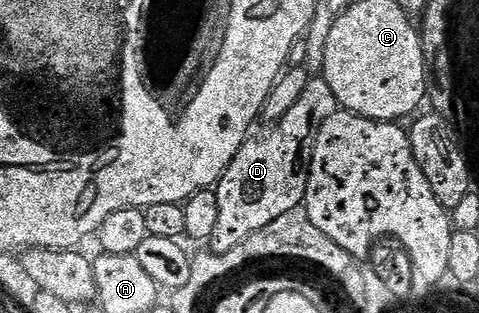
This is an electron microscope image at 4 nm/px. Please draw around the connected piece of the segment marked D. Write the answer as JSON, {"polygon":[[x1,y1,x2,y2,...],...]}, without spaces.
{"polygon":[[309,78,306,89,302,89,302,97,286,117,271,124,265,135,245,139,242,149,238,149,234,161,230,161,214,188,218,197,218,226,210,240,213,252,222,254,242,245,246,237,258,233,258,229,266,229,270,221,278,221,282,213,295,211,303,204,308,176,305,168,300,168,300,154,303,151,305,154,318,130,312,118,317,115,317,120,329,119,337,109,335,91,326,80]]}

